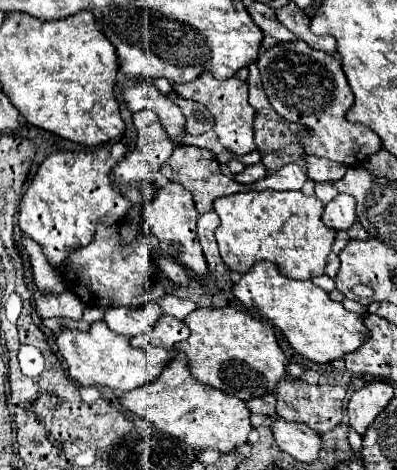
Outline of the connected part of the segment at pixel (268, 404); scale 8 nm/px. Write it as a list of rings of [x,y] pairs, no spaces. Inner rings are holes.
[[[272,394],[260,396],[260,398],[252,398],[246,402],[246,406],[250,408],[250,412],[254,414],[264,414],[264,416],[276,416],[276,398]]]

